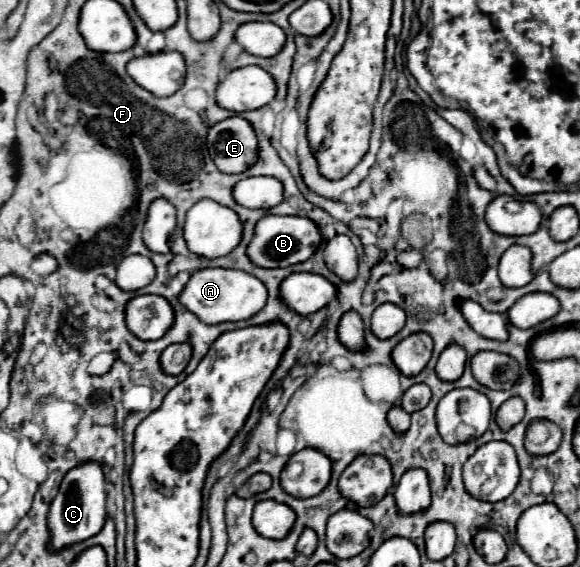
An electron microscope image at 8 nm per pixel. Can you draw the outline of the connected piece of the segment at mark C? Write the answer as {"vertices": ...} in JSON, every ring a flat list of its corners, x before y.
{"vertices":[[83,462,75,468,71,468,61,486,57,496,51,502,49,508,49,516,47,516,47,524,51,530,51,546,55,546,55,550,87,540,91,536,95,536,107,518,107,510,105,510,105,502,107,502,107,490,105,490,105,474,99,462]]}

